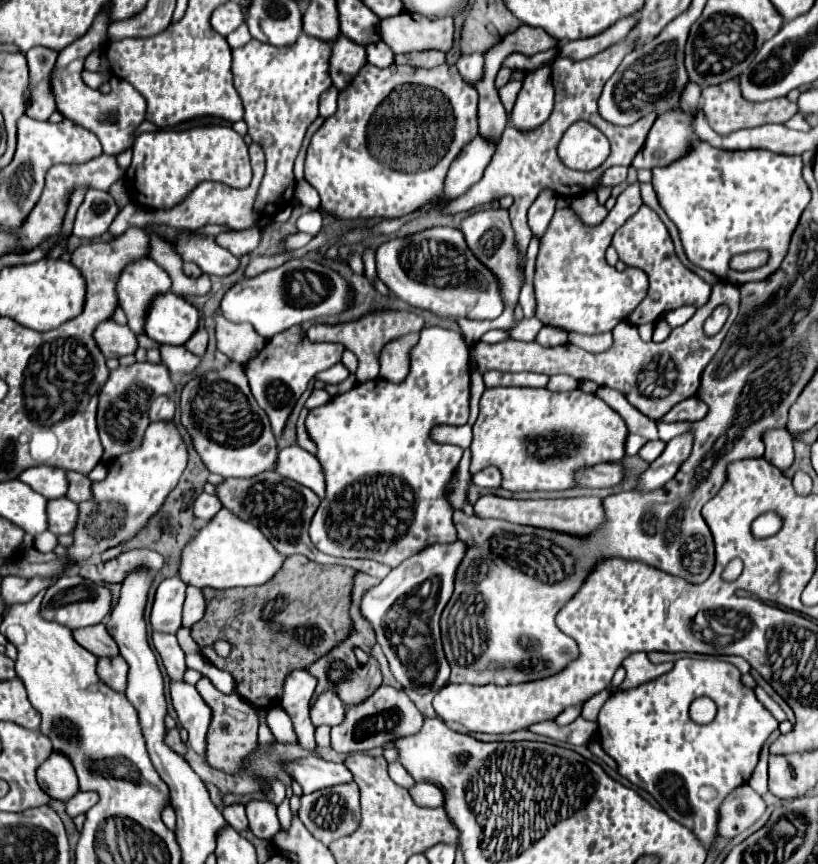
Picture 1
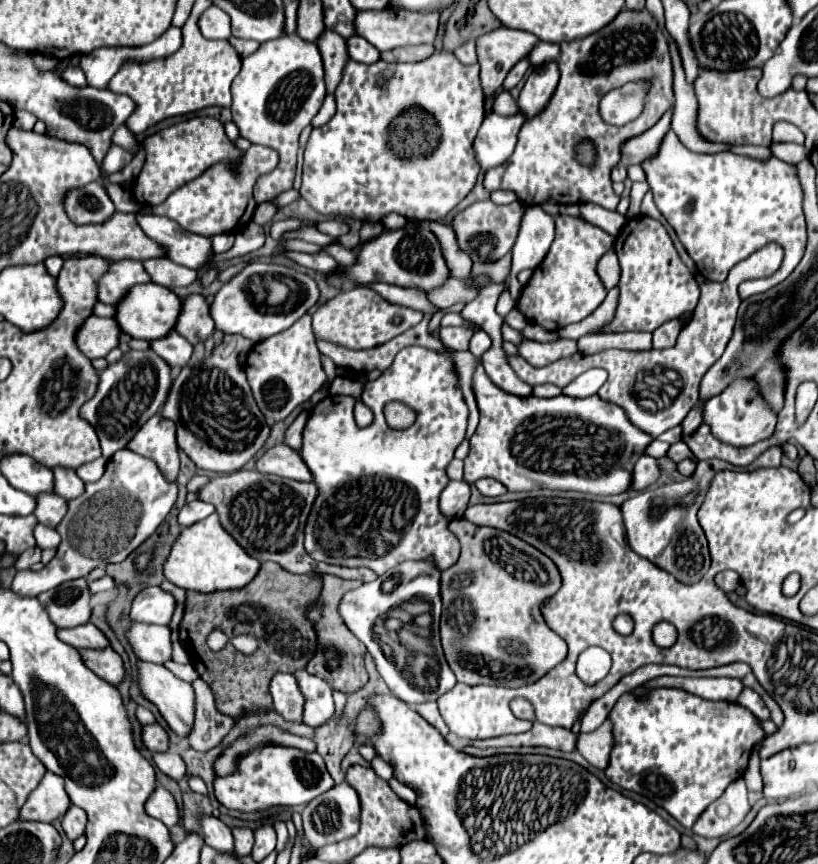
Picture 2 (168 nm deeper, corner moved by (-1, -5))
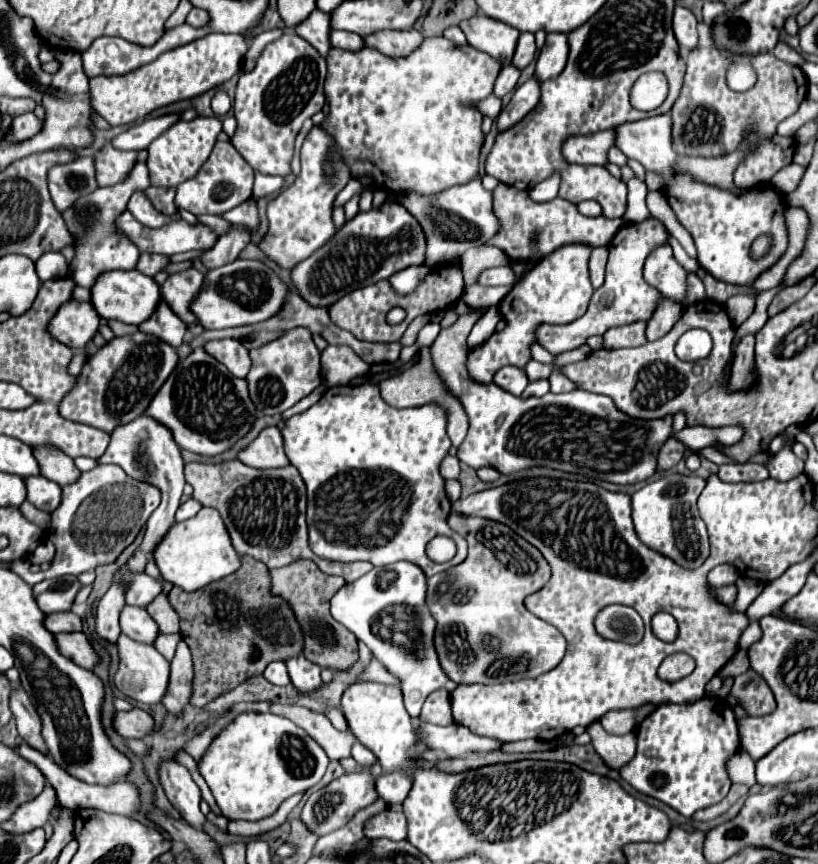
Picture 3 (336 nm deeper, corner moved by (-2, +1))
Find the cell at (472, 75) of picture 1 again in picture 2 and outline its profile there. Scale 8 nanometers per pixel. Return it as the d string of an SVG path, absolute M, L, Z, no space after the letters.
M469 40L465 44L461 44L459 48L455 48L455 56L463 62L463 64L475 64L477 62L477 54L475 54L475 42Z

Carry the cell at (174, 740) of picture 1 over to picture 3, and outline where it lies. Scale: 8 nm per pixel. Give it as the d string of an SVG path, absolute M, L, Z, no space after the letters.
M134 708L130 712L116 712L116 720L114 720L116 730L124 736L124 738L150 738L150 734L154 732L154 718L140 708Z

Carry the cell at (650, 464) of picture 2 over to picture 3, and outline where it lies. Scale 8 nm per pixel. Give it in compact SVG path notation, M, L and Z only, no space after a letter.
M668 438L662 444L660 452L658 452L658 470L670 470L670 468L674 468L682 460L684 450L686 448L680 442L676 442L674 438Z

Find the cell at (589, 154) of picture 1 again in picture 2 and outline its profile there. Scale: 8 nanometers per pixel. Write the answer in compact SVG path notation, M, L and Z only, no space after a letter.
M585 142L577 146L577 160L581 160L581 164L593 164L595 156L593 156L593 144Z

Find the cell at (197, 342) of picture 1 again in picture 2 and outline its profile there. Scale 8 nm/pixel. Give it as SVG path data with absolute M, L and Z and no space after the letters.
M189 294L181 300L181 312L177 316L175 330L181 332L191 344L203 342L213 334L213 320L209 320L209 304L201 294Z

